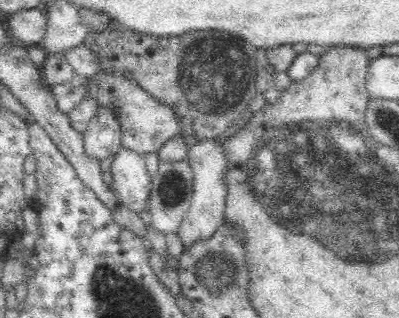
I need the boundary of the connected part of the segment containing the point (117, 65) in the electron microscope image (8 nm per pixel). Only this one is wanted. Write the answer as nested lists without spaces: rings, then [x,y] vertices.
[[[110,17],[103,31],[88,30],[83,45],[94,54],[104,73],[134,81],[158,103],[171,107],[180,124],[180,137],[199,140],[222,140],[234,129],[251,121],[250,101],[257,95],[256,48],[239,35],[217,30],[188,31],[179,36],[153,37],[133,31]]]

